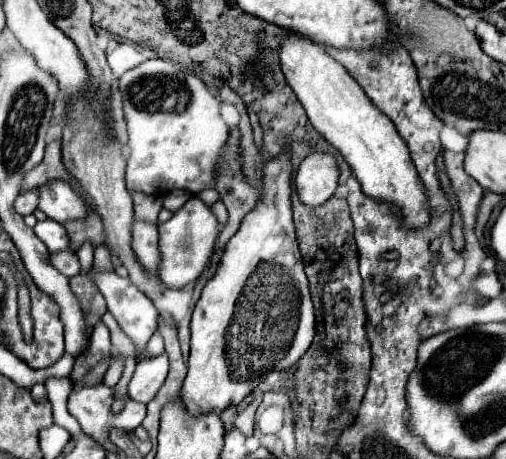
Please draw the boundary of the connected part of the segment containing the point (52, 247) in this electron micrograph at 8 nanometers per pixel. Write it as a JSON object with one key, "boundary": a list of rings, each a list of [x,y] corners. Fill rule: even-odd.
{"boundary":[[[56,220],[38,222],[38,224],[34,226],[34,234],[46,244],[46,248],[48,248],[50,252],[60,252],[60,250],[68,248],[66,232],[64,232],[62,224],[58,224]]]}

